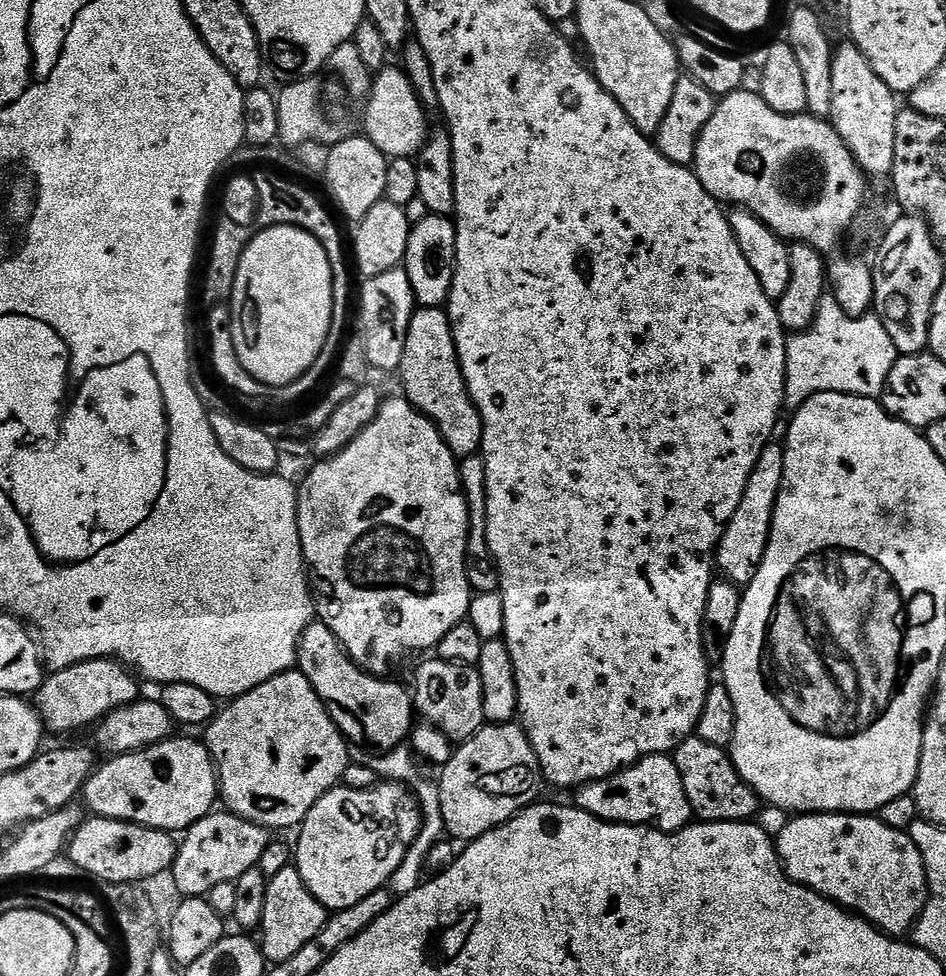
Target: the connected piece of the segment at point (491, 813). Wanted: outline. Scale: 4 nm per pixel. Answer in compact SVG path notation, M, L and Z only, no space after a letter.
M519 723L488 724L479 728L470 739L463 741L453 751L452 756L439 769L440 813L444 819L445 833L453 841L471 842L482 834L494 830L499 824L505 824L510 817L518 815L523 808L537 803L542 785L540 763L534 754L534 746L530 746L528 735Z

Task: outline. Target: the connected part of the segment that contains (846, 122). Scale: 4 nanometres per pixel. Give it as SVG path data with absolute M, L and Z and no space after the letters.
M851 42L835 45L832 53L830 83L834 90L834 106L832 107L830 123L842 138L842 142L846 142L850 154L856 159L856 165L863 170L865 177L891 177L894 166L894 138L896 137L894 122L898 111L897 93L892 92L890 86L886 86L886 82L882 82L882 78L878 78L878 74L874 74L870 62L866 62L866 54L862 54L862 50L858 50L858 46Z

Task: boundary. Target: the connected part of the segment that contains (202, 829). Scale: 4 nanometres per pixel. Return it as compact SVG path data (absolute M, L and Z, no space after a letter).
M213 810L204 816L194 826L190 826L183 833L176 849L176 860L172 863L170 877L172 884L184 898L204 898L214 886L222 886L222 882L234 882L246 874L246 870L257 867L266 854L266 846L270 843L269 829L258 826L241 816L235 816L233 812L227 810Z

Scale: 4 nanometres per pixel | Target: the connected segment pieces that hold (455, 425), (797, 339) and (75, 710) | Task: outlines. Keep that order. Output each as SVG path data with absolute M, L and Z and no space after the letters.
M417 307L412 313L410 326L406 330L406 350L402 350L399 376L400 384L404 387L404 399L426 414L434 426L438 426L438 434L442 434L453 454L463 458L479 453L484 429L482 418L468 393L454 346L452 323L443 307Z
M826 294L814 322L804 332L787 337L784 408L800 408L814 394L845 392L851 396L883 397L886 378L898 355L886 326L874 315L848 316L836 297Z
M94 658L78 662L69 668L55 669L45 675L42 686L34 694L34 707L49 733L64 736L79 728L91 729L105 716L122 706L130 706L141 699L141 681L135 672L115 658Z

